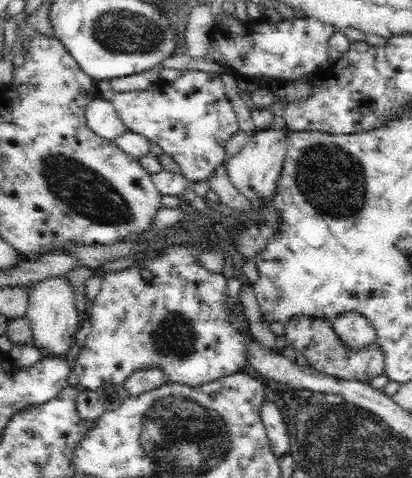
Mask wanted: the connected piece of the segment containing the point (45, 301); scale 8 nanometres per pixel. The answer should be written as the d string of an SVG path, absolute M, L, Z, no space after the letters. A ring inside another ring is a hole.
M50 277L50 279L44 279L32 284L28 294L29 304L25 318L31 329L30 345L39 349L41 353L43 353L43 357L65 359L70 355L72 347L75 346L74 335L76 335L76 332L81 325L80 321L78 321L79 312L76 310L76 305L74 304L73 286L66 277Z

